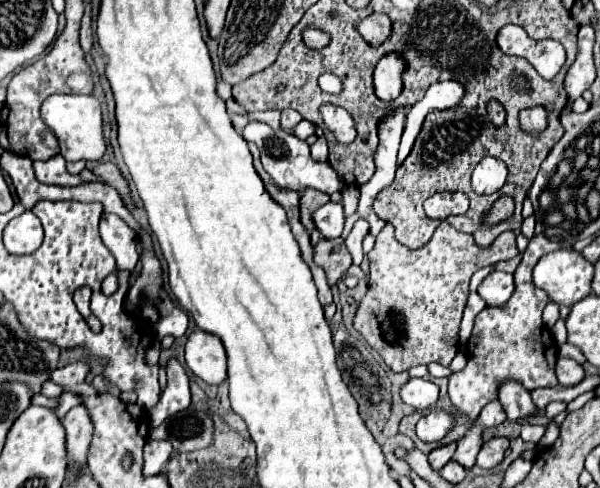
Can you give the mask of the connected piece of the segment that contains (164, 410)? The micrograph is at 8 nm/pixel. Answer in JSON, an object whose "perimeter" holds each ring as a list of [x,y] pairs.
{"perimeter":[[[170,359],[166,365],[166,375],[168,375],[166,391],[162,393],[158,405],[150,409],[152,427],[158,427],[162,419],[190,407],[190,387],[188,387],[188,375],[184,367],[176,359]]]}

